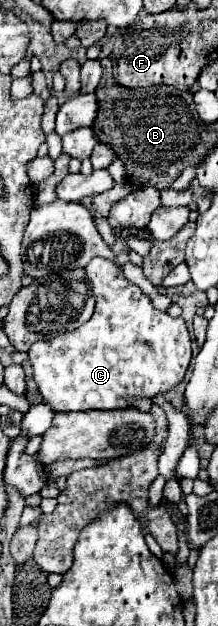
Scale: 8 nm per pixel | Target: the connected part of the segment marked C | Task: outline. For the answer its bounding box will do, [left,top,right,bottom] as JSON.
[29,259,191,411]

